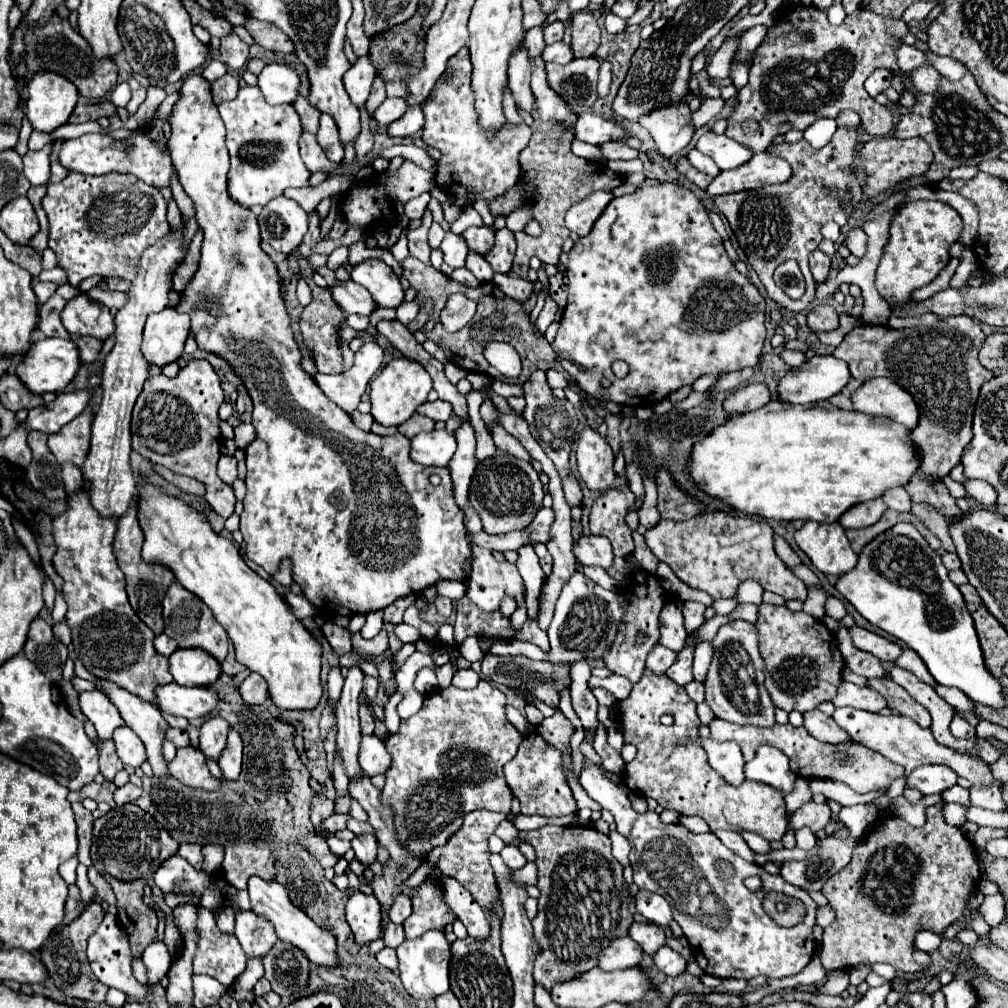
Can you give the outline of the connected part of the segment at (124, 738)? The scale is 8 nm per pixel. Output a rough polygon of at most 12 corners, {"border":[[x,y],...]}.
{"border":[[129,727],[113,735],[123,765],[147,759],[141,739]]}

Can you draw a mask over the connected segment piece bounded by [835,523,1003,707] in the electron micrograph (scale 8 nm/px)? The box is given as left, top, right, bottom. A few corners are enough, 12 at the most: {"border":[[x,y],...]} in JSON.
{"border":[[921,533],[875,537],[835,587],[939,685],[1001,707],[973,619]]}

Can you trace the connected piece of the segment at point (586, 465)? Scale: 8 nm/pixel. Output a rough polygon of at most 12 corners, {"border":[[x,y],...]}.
{"border":[[591,427],[577,441],[577,469],[593,491],[615,481],[615,453]]}

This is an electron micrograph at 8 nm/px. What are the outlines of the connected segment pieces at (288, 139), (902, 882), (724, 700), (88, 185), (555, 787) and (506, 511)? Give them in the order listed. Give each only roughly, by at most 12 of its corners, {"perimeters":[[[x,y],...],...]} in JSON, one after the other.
{"perimeters":[[[259,87],[219,105],[229,195],[267,205],[309,187],[293,105]],[[927,807],[879,815],[827,879],[827,973],[931,963],[915,933],[961,917],[973,845]],[[755,625],[717,631],[705,679],[715,717],[773,727]],[[129,173],[47,187],[49,249],[73,287],[133,281],[169,231]],[[527,733],[505,765],[521,815],[575,811],[563,755]],[[513,455],[481,461],[469,503],[491,535],[521,531],[543,483]]]}

